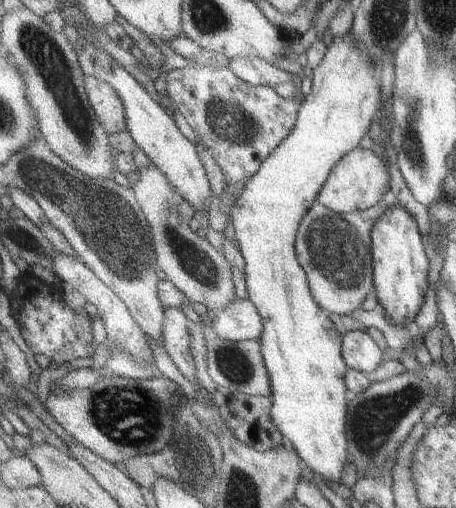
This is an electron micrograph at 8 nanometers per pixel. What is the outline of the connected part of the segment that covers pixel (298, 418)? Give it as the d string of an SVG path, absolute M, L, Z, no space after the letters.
M347 32L347 34L341 36L341 38L333 38L333 43L328 47L321 62L319 62L317 68L313 69L313 75L310 78L312 86L301 95L299 114L296 116L296 126L293 127L293 130L289 133L288 139L281 143L281 146L265 160L265 164L261 166L260 171L250 179L249 184L247 184L247 190L245 190L245 194L243 194L241 200L239 200L239 204L231 208L238 244L246 258L246 276L250 299L255 303L259 312L261 312L265 322L265 332L263 332L263 336L260 340L263 344L262 354L273 382L273 420L286 436L286 443L292 447L293 450L295 450L295 454L301 458L303 465L311 468L311 470L315 472L315 475L320 476L326 483L329 482L329 484L341 484L343 470L345 470L345 460L347 460L348 438L345 438L345 418L348 418L347 396L345 396L347 388L345 388L343 376L347 374L349 368L348 365L345 364L344 358L341 358L341 336L339 336L339 332L335 330L335 326L333 326L333 322L331 322L331 318L329 318L330 314L325 314L312 296L307 270L300 264L299 257L296 255L295 242L301 219L311 210L312 204L316 202L316 196L320 194L321 188L324 186L324 183L327 182L333 167L335 167L348 152L351 152L355 147L359 147L359 142L362 140L363 136L369 132L371 124L378 120L379 108L381 104L383 104L383 97L381 94L381 68L381 63L373 64L373 60L367 58L365 52L361 52L361 50L355 46L355 42L353 42L353 38L351 38L351 32Z

